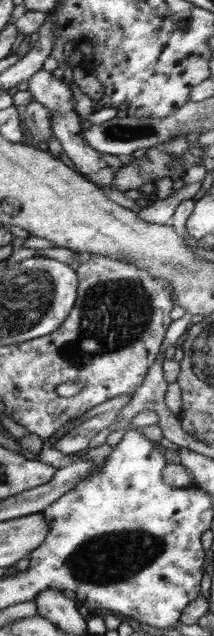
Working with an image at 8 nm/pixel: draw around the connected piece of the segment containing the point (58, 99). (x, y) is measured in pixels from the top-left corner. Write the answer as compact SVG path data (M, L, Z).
M43 69L27 82L29 83L28 92L33 96L34 100L43 104L47 111L53 113L53 118L51 118L51 123L53 123L52 135L61 143L67 158L77 167L77 172L87 174L89 180L97 184L97 186L105 185L107 188L116 189L113 184L115 173L121 167L125 167L126 164L122 158L97 152L97 150L85 143L85 139L80 135L83 132L81 117L76 113L76 102L71 100L74 95L69 85L61 79L56 79L53 74Z

